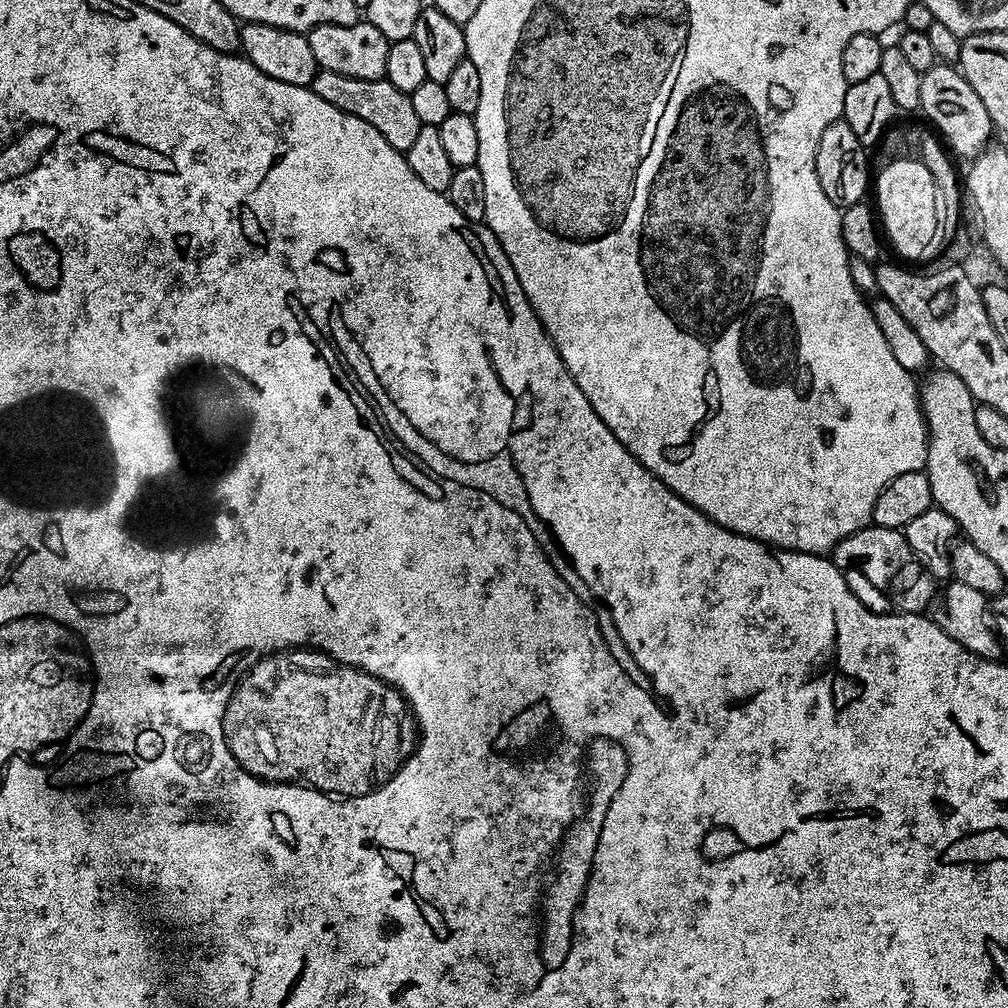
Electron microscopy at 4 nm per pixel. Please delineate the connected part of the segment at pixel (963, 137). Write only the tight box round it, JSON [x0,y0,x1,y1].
[920,62,994,162]

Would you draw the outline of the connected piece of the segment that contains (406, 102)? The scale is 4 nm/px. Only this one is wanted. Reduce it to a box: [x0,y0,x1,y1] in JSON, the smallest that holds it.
[310,70,421,154]

